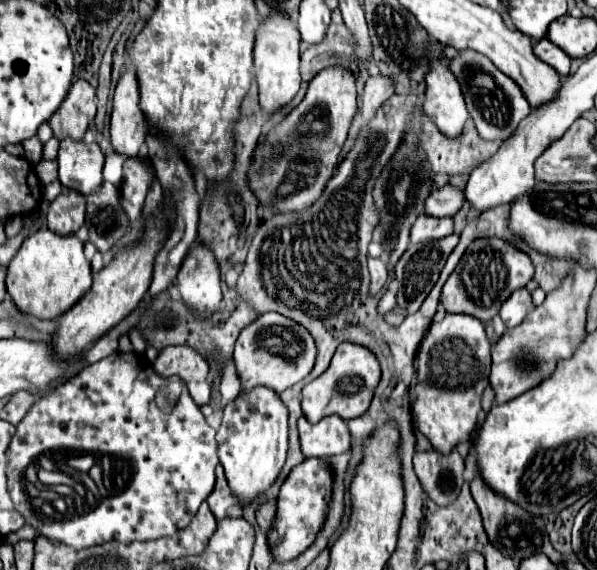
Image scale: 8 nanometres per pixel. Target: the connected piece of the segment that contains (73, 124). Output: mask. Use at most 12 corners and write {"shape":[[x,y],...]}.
{"shape":[[76,80],[48,122],[58,140],[82,140],[96,92]]}

